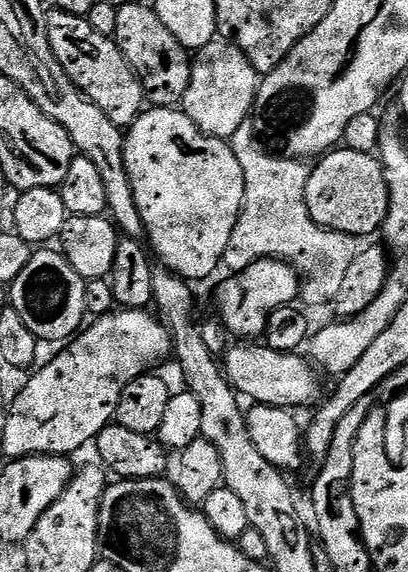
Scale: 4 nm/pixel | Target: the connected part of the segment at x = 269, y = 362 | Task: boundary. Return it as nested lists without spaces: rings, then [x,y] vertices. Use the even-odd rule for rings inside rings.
[[[259,345],[259,347],[242,346],[246,347],[234,347],[227,353],[226,363],[224,359],[226,378],[229,379],[239,396],[246,398],[247,395],[248,398],[254,399],[250,401],[264,407],[284,407],[287,409],[310,406],[313,408],[323,398],[322,383],[318,380],[320,378],[319,372],[305,358],[302,360],[301,354],[274,351],[265,345]]]

